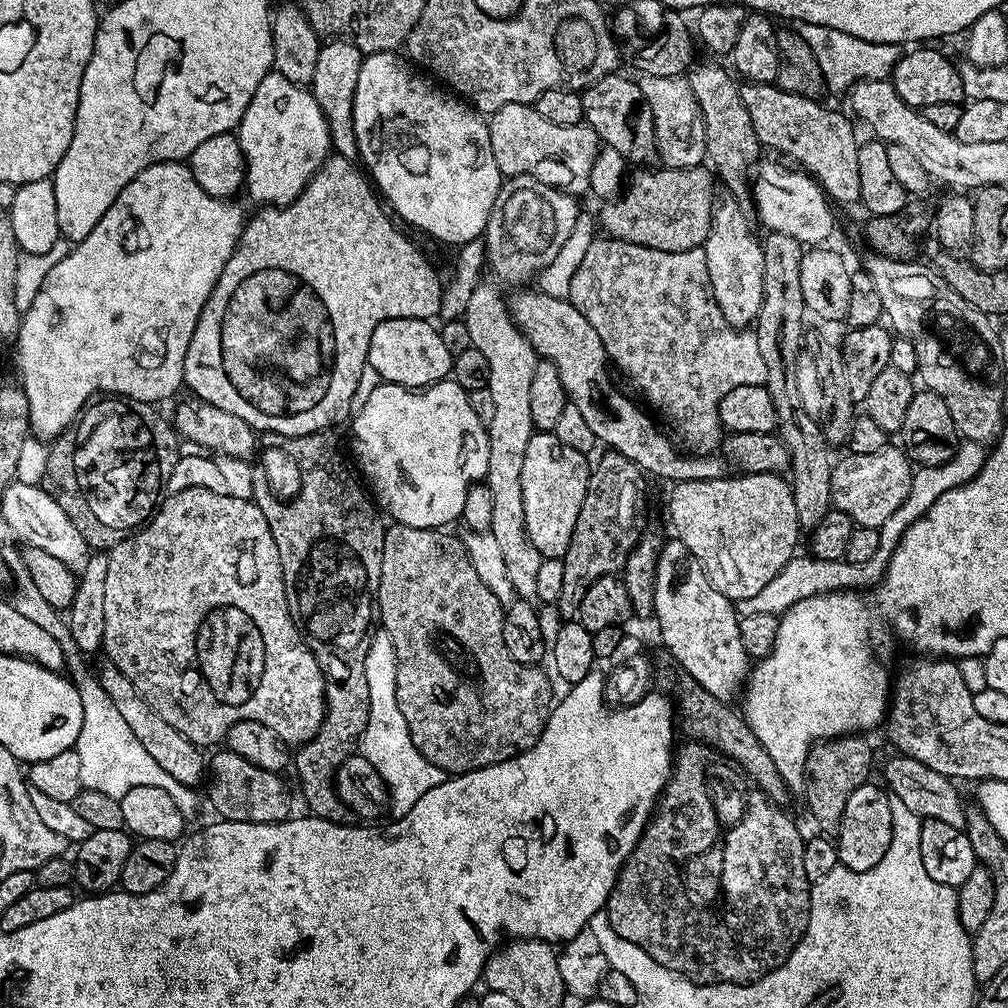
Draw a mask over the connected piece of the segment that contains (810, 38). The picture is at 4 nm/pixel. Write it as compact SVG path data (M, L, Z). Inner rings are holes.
M798 20L794 27L797 34L810 45L814 58L818 58L818 66L822 66L824 81L828 83L828 92L832 94L847 93L862 80L889 79L902 55L899 44L866 42L862 38L854 38L854 34L842 34L842 30L834 30L830 26L807 24Z

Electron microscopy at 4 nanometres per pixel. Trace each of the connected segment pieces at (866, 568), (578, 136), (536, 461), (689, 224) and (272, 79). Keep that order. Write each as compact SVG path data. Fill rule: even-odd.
M965 439L955 445L952 457L948 462L942 462L942 466L917 467L912 473L910 494L906 494L906 502L902 502L902 506L898 506L898 510L894 510L894 514L890 514L890 518L886 518L878 551L874 553L874 558L870 558L870 562L859 565L850 564L844 560L817 560L811 554L792 556L790 562L786 562L786 566L782 566L782 570L778 570L778 574L774 574L774 578L770 578L769 584L760 593L754 594L754 598L742 598L735 601L737 617L750 614L774 614L780 618L783 617L783 612L791 613L796 604L802 602L802 598L812 598L823 592L862 590L867 586L875 585L887 570L894 550L900 545L902 534L906 534L908 527L919 516L924 515L930 506L934 506L934 502L938 498L942 498L942 494L946 494L946 490L954 490L974 479L978 470L982 470L985 455L985 445L979 444L976 440Z
M519 102L503 104L487 117L487 121L490 150L494 150L494 162L498 162L498 170L505 177L529 176L575 197L589 191L591 167L602 145L596 131L587 123L554 126L554 122L542 118L531 103Z
M534 432L522 462L522 498L530 542L541 559L563 559L585 501L590 462L585 453L559 442L555 433Z
M648 166L641 167L639 170L627 177L626 187L615 199L607 201L603 205L600 212L600 220L598 216L598 224L604 227L603 235L613 240L625 240L626 242L634 242L638 246L650 246L654 250L666 250L667 252L685 252L691 248L698 248L703 245L705 238L708 237L708 231L710 230L710 222L712 221L712 205L714 203L714 195L712 196L712 180L714 184L714 176L707 167L701 166L698 168L670 168L667 166L660 166L657 172L651 172L653 169Z
M275 70L258 82L258 90L254 90L254 98L250 98L250 106L246 106L246 114L240 119L238 139L244 155L246 193L256 206L293 204L330 155L328 123L311 91L305 85L290 82L290 78L282 78Z

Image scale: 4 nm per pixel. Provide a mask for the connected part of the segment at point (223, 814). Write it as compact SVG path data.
M221 750L210 756L210 780L211 776L208 800L219 819L251 824L280 824L293 815L292 796L284 785L285 777L281 773L262 770L262 766L246 762L246 758L239 754Z

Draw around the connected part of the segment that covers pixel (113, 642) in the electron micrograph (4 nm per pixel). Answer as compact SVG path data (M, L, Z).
M201 488L173 492L159 501L147 524L115 544L108 552L106 566L106 630L102 652L114 662L114 666L118 666L118 670L122 670L122 674L130 678L130 682L134 682L134 690L142 694L154 714L170 722L178 734L197 746L219 745L230 726L243 720L262 722L262 726L270 726L270 730L274 730L274 734L278 734L278 738L282 738L289 746L299 746L314 738L324 721L324 672L292 623L278 546L274 546L274 534L270 534L270 526L255 499L243 500L229 496L227 492L214 494L214 490Z

